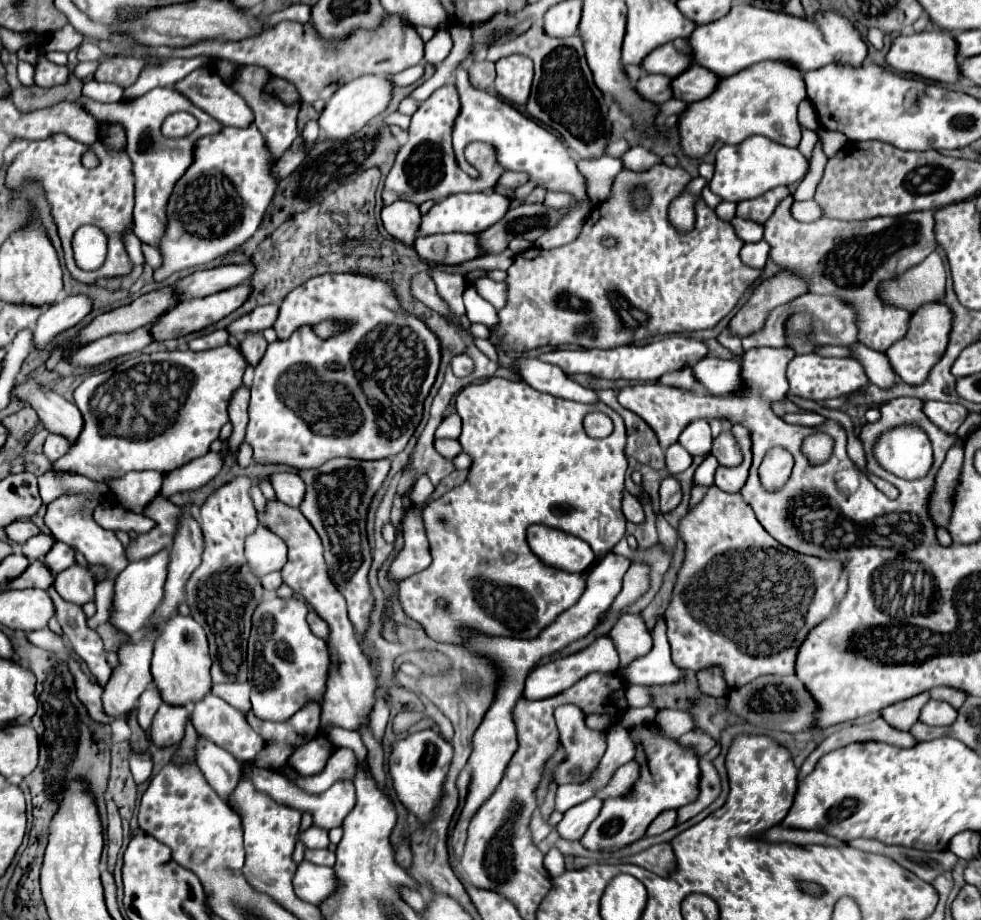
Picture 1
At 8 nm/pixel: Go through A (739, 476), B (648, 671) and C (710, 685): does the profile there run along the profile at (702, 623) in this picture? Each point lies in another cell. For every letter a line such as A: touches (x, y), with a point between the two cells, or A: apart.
A: touches (725, 490)
B: touches (669, 645)
C: touches (720, 673)

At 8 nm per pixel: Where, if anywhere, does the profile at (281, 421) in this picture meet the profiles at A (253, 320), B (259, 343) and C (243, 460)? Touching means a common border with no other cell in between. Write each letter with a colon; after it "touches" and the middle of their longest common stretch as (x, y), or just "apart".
A: touches (277, 315)
B: touches (262, 356)
C: touches (251, 448)

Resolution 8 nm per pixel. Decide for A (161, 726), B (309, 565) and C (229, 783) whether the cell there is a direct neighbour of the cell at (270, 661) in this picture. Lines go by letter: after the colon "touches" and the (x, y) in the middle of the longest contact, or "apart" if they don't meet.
A: apart
B: touches (327, 673)
C: apart

